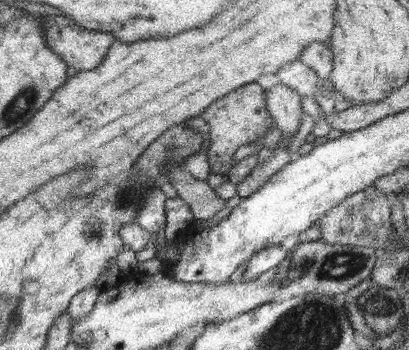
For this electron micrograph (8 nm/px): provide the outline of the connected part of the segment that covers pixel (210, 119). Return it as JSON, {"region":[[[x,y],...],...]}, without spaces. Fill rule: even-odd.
{"region":[[[256,82],[241,86],[219,98],[206,107],[200,115],[209,124],[210,129],[206,147],[211,172],[219,175],[228,174],[238,162],[238,160],[233,161],[232,156],[240,146],[262,139],[267,130],[270,130],[270,126],[275,124],[266,108],[265,91]]]}

